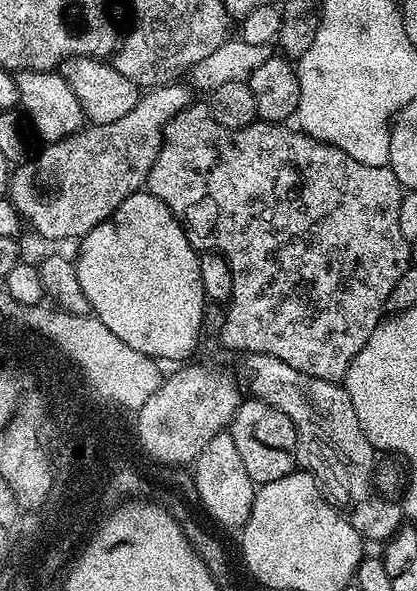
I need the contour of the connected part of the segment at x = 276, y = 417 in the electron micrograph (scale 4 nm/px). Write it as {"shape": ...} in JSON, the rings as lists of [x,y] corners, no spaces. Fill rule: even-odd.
{"shape":[[[257,398],[243,399],[236,414],[230,419],[228,431],[232,442],[236,442],[236,450],[244,462],[244,470],[248,470],[248,478],[252,478],[255,486],[276,482],[276,478],[284,478],[295,471],[296,427],[292,424],[291,418],[276,406]]]}

